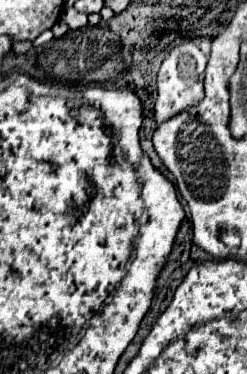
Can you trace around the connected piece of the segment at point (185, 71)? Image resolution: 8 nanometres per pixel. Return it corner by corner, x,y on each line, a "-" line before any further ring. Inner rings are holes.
182,43
170,51
170,55
162,61
162,67
158,71
158,99
154,109
156,125
162,125
164,121
168,121
168,117
178,115
180,109
190,109
192,105
202,101
206,65
208,57
194,43

